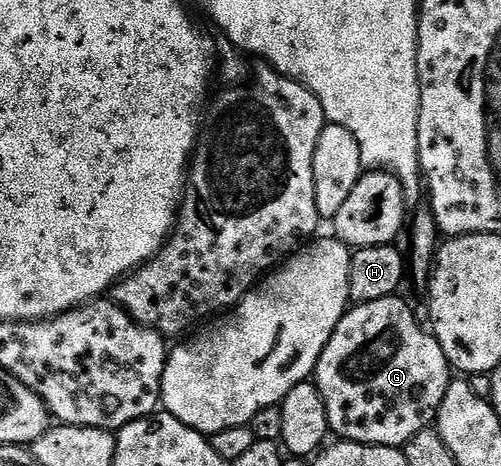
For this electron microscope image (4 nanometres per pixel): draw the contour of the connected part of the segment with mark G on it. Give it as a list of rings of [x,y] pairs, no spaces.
[[[394,294],[350,307],[319,358],[315,383],[321,391],[329,430],[334,437],[356,444],[401,448],[437,419],[437,411],[451,381],[451,365],[436,336],[432,331],[421,329],[412,310],[399,297]]]

